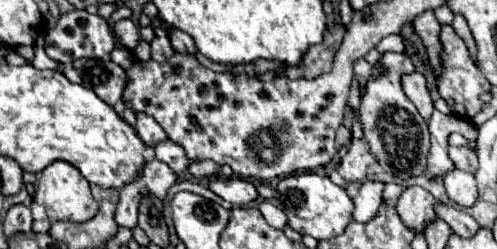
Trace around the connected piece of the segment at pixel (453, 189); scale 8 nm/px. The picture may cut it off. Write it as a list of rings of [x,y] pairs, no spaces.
[[[453,170],[443,178],[443,182],[445,182],[445,190],[451,202],[459,206],[473,206],[479,200],[477,180],[471,172]]]

